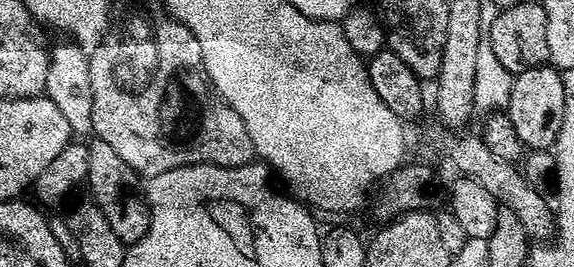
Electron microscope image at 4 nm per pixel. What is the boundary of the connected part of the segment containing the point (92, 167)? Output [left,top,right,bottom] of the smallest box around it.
[86,138,152,245]

